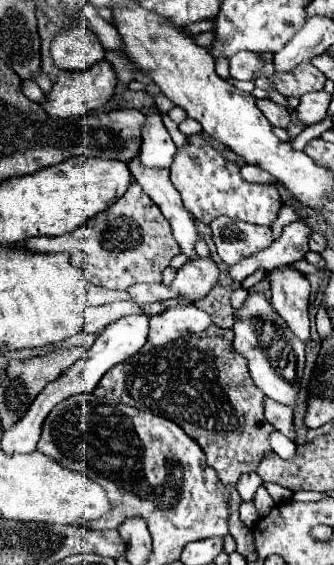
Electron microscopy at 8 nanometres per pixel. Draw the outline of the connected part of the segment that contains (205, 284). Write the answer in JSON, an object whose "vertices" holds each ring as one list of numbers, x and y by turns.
{"vertices":[[197,257,187,261,177,271,177,277,169,287,177,293,177,299,187,299,195,303,211,291,211,287,217,283,217,277,219,277,219,269,215,261]]}

